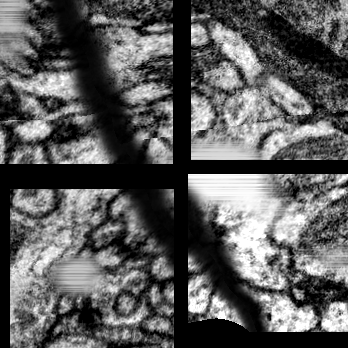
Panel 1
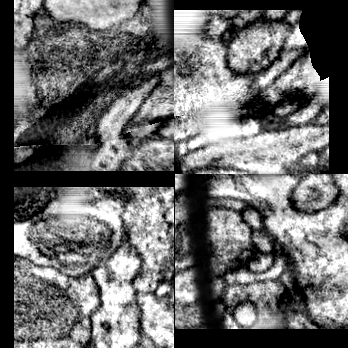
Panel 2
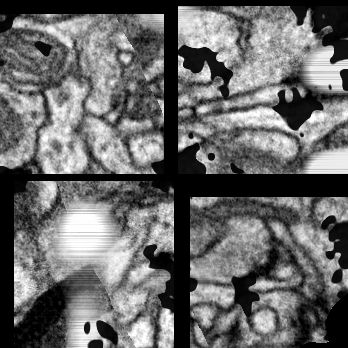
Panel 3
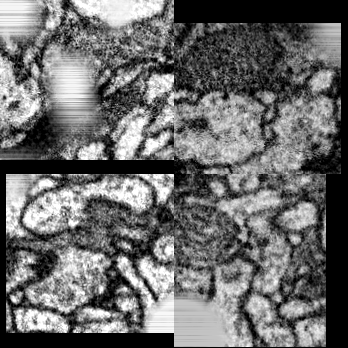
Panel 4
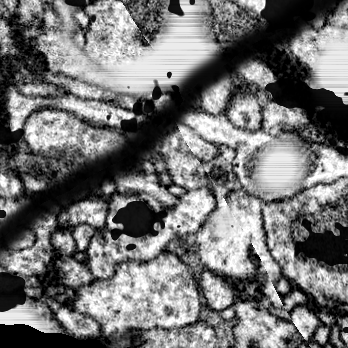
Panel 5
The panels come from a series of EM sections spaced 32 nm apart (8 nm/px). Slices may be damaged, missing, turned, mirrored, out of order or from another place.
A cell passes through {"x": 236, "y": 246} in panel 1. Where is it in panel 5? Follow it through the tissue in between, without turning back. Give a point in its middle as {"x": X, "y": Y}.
{"x": 226, "y": 238}

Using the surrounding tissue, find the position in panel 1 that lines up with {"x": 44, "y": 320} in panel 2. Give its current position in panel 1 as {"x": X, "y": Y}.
{"x": 347, "y": 240}

